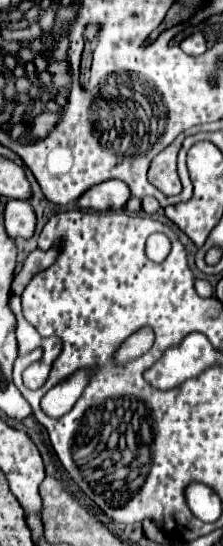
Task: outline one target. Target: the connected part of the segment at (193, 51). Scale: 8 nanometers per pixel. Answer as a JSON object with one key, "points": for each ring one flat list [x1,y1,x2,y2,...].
{"points":[[197,32,197,34,189,36,189,38,185,38,185,40,181,42,181,50,183,50,185,54,189,54,189,56,201,56,201,54,207,50,203,34]]}

